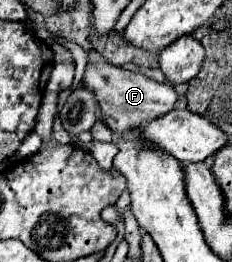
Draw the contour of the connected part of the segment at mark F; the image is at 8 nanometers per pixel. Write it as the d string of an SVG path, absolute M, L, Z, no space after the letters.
M89 51L87 55L89 59L87 59L87 71L85 71L85 87L95 93L99 101L99 119L113 133L125 133L135 125L143 125L175 109L179 95L171 85L157 83L135 71L123 71L121 67L107 63L97 51Z

